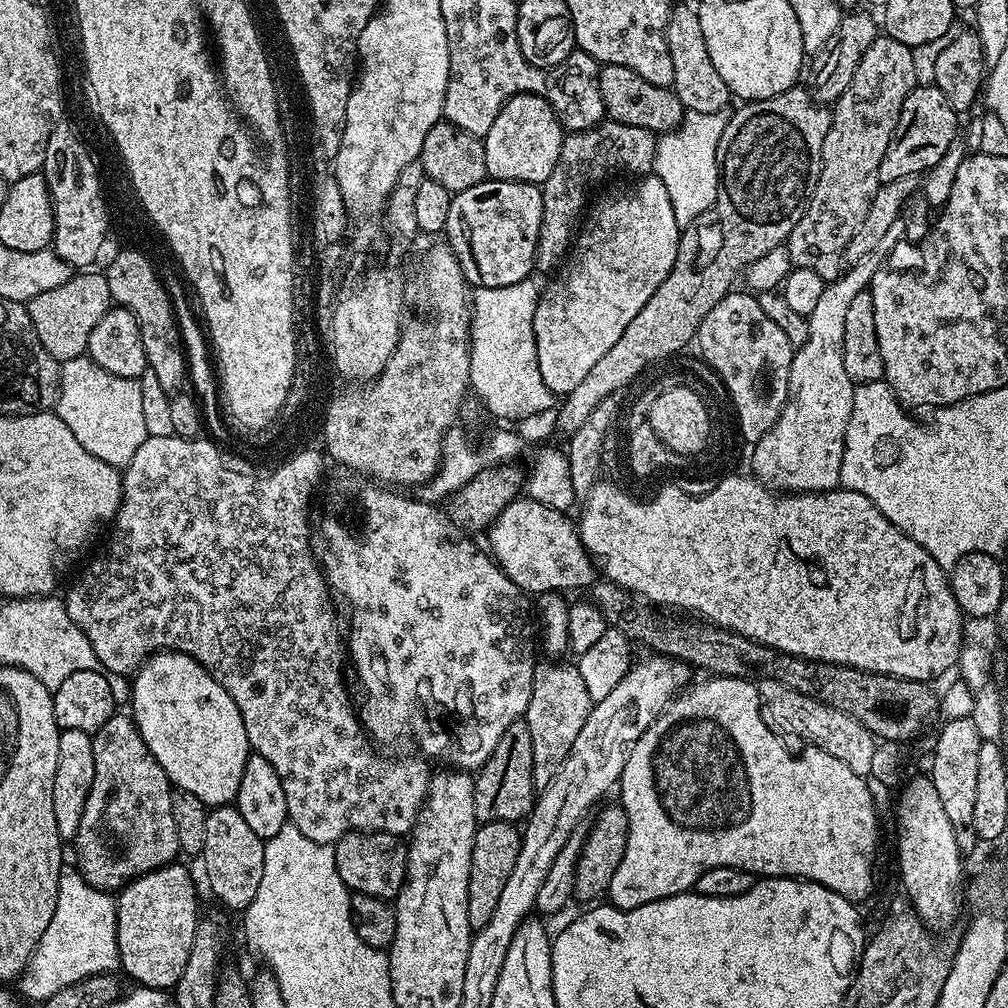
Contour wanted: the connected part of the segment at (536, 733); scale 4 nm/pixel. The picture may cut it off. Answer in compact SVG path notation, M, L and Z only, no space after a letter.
M544 658L537 663L530 702L522 717L528 723L530 746L534 748L532 777L537 789L548 786L562 766L566 754L570 754L570 746L574 746L574 738L578 738L582 726L586 726L593 703L590 694L586 694L579 667L563 668L560 662L552 658Z

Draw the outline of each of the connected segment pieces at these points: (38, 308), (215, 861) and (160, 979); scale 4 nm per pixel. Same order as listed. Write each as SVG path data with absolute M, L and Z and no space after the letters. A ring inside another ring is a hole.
M77 271L66 282L62 282L62 286L54 286L54 290L46 290L26 301L30 322L34 322L34 331L38 333L38 342L42 342L42 346L46 346L56 360L63 362L85 355L90 342L90 330L94 330L102 314L113 307L114 301L104 272L96 271Z
M222 804L209 811L203 860L209 890L225 904L225 909L233 908L236 914L243 913L250 902L254 902L254 894L258 894L258 885L262 882L264 841L254 834L254 830L250 830L240 811L232 804Z
M173 862L162 866L131 884L125 884L116 896L118 914L118 954L123 975L137 985L161 990L175 989L190 958L190 946L196 933L196 884L192 876Z

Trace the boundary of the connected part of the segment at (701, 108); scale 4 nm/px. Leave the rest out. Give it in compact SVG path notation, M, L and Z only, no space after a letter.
M677 3L666 26L666 46L670 50L670 62L674 62L674 82L671 89L682 106L689 112L698 114L714 114L725 111L729 106L730 93L726 82L714 70L714 62L710 62L710 50L706 50L706 38L702 38L702 22L700 13L695 7Z

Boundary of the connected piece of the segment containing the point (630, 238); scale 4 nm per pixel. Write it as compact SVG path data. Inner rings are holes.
M645 174L632 182L629 188L612 192L594 204L587 209L562 267L551 277L553 280L549 282L548 289L539 293L534 310L538 370L542 370L542 382L557 394L572 392L574 386L590 374L594 362L598 362L598 358L602 358L602 354L622 338L622 330L626 330L634 314L650 302L650 294L662 286L678 254L682 226L674 218L670 194L666 194L666 186L662 186L659 176Z

